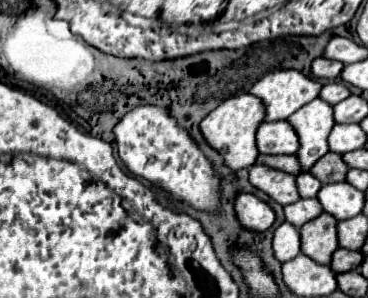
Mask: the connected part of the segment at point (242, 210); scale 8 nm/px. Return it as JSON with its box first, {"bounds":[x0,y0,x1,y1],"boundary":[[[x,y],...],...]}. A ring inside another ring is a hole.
{"bounds":[234,195,274,231],"boundary":[[[238,195],[234,201],[236,219],[244,229],[266,231],[274,223],[274,211],[256,195]]]}

